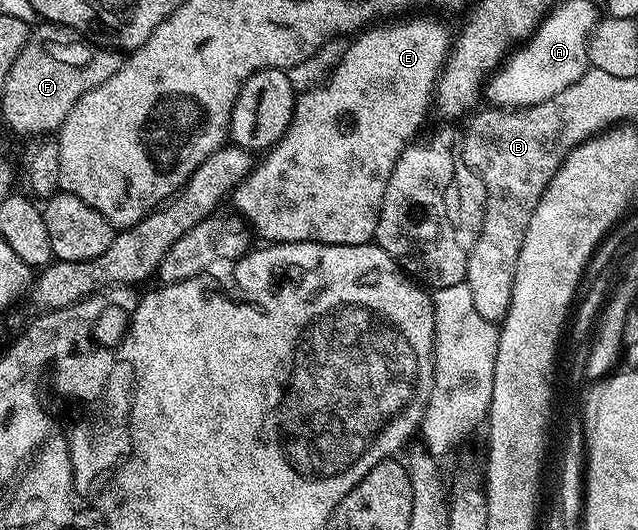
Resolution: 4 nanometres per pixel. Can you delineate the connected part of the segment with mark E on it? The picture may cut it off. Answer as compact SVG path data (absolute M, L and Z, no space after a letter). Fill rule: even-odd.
M411 17L402 19L387 19L382 23L372 24L364 28L354 38L355 41L343 53L343 58L335 65L331 78L324 85L315 85L298 94L295 99L295 114L285 131L285 135L273 148L266 150L263 157L258 158L257 164L248 173L247 178L231 192L229 205L231 204L236 214L249 226L250 232L256 238L264 237L267 243L282 243L285 241L312 241L322 245L365 245L375 236L375 228L381 215L381 207L385 199L385 191L389 187L389 179L395 170L397 159L403 154L403 150L416 140L419 128L427 117L427 108L432 108L433 98L439 84L439 77L443 73L443 66L451 55L453 48L453 33L442 25L435 17Z

